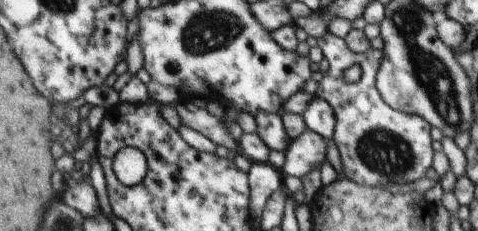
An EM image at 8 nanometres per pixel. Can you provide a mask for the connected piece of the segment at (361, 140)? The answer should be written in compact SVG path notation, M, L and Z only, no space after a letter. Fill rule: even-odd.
M329 32L313 40L312 43L318 45L324 55L324 68L317 76L319 82L315 95L317 98L324 99L333 108L336 124L332 139L335 141L344 165L344 177L371 187L389 187L390 184L400 185L426 178L427 171L432 168L435 153L431 146L433 143L430 134L432 125L421 116L394 110L385 103L376 86L376 75L383 59L383 52L370 48L367 52L355 53L345 44L344 39ZM352 65L359 65L362 74L358 82L347 83L343 79L343 74Z

